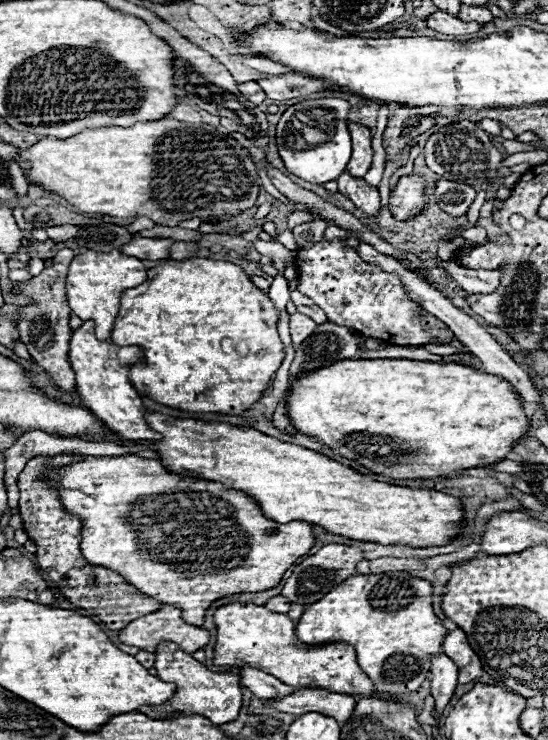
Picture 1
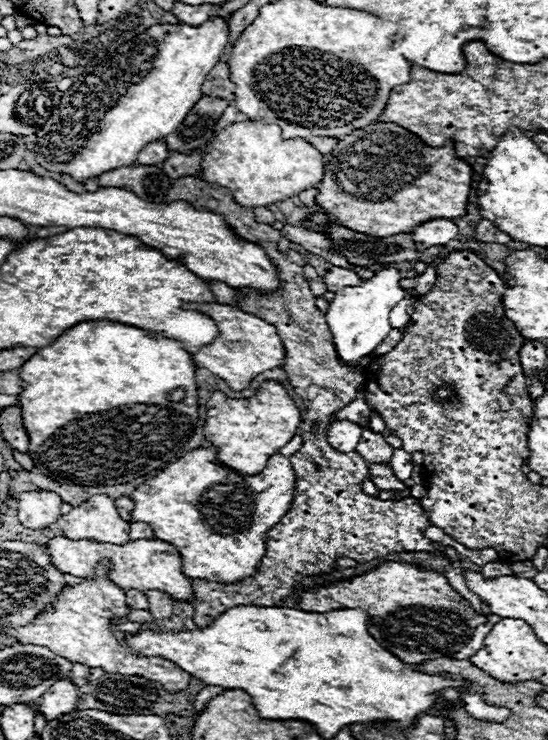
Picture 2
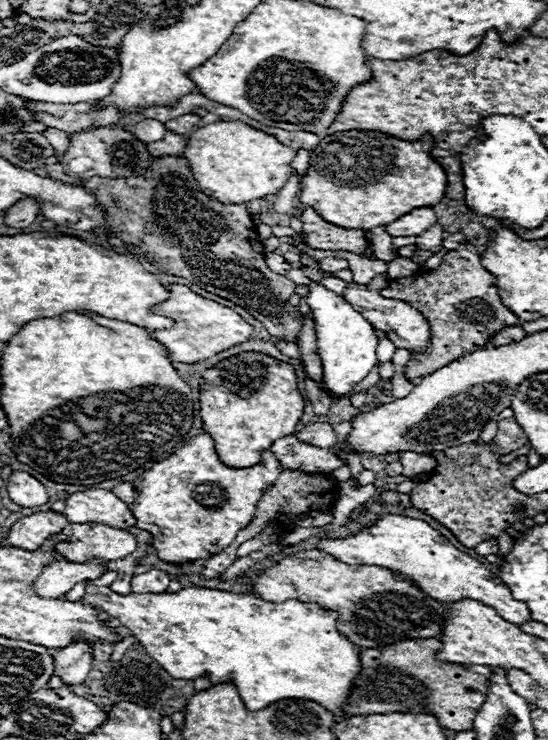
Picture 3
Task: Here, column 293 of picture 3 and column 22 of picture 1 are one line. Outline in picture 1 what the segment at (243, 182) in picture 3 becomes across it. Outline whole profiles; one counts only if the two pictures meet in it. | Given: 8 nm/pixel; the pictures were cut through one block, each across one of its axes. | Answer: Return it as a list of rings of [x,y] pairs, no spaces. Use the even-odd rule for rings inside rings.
[[[162,118],[154,122],[136,122],[128,128],[84,128],[82,132],[66,140],[44,136],[30,148],[18,148],[18,154],[30,164],[30,168],[24,170],[24,176],[28,180],[68,200],[80,212],[100,212],[114,218],[148,216],[150,220],[162,226],[178,226],[180,222],[190,218],[200,218],[208,222],[238,216],[240,212],[254,206],[260,190],[258,170],[250,154],[234,138],[202,122],[186,124]]]

